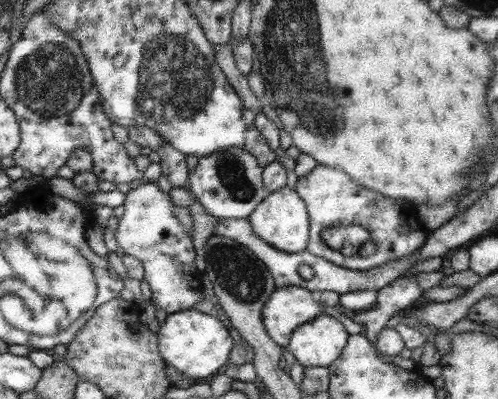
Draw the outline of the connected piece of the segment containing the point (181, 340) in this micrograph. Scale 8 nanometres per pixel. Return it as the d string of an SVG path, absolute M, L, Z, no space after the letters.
M193 308L168 314L157 327L156 342L164 365L173 367L183 378L192 382L205 381L205 376L213 374L223 364L227 365L229 350L233 346L229 334L215 317L211 318L207 313Z

